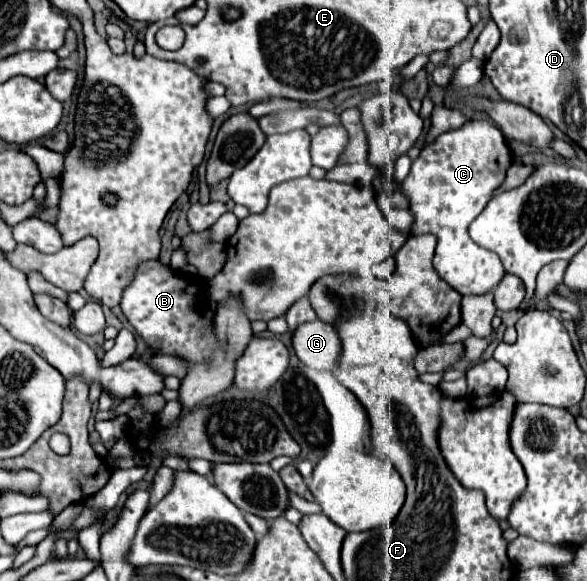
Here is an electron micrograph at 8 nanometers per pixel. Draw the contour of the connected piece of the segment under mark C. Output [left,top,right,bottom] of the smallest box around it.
[389,120,511,296]

